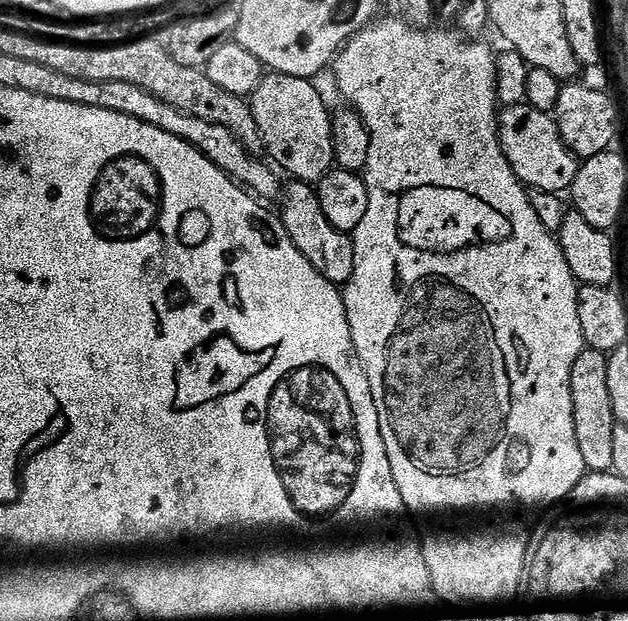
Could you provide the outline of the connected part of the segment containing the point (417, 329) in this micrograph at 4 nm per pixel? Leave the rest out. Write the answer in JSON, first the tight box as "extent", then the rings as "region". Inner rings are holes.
{"extent":[332,18,587,605],"region":[[[378,18],[350,38],[332,65],[334,78],[341,79],[338,90],[349,92],[348,107],[364,118],[371,138],[371,154],[363,173],[369,195],[367,214],[363,214],[363,222],[359,222],[351,234],[355,270],[349,283],[344,285],[343,295],[353,345],[367,374],[375,410],[379,410],[379,430],[383,434],[383,446],[387,446],[395,486],[399,486],[399,494],[403,494],[403,502],[410,513],[438,516],[449,527],[442,532],[433,532],[423,540],[433,588],[446,605],[501,604],[508,596],[516,597],[520,593],[531,535],[529,519],[533,512],[540,513],[561,503],[587,475],[583,453],[575,438],[575,414],[571,406],[571,366],[575,366],[575,358],[579,358],[587,345],[583,326],[579,323],[579,285],[571,274],[571,266],[567,266],[558,237],[549,232],[539,214],[535,214],[525,185],[515,170],[511,170],[503,154],[497,99],[497,56],[487,45],[476,44],[473,41],[476,39],[466,38],[457,30],[448,32],[445,28],[448,27],[423,29],[404,18]],[[480,524],[489,528],[476,532],[473,528]]]}

